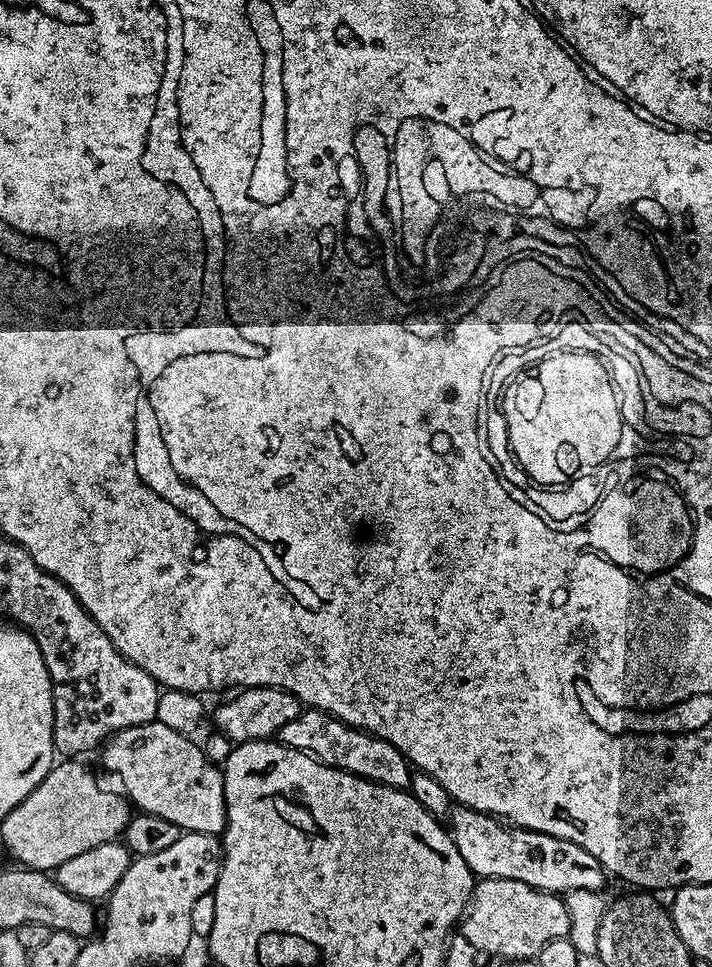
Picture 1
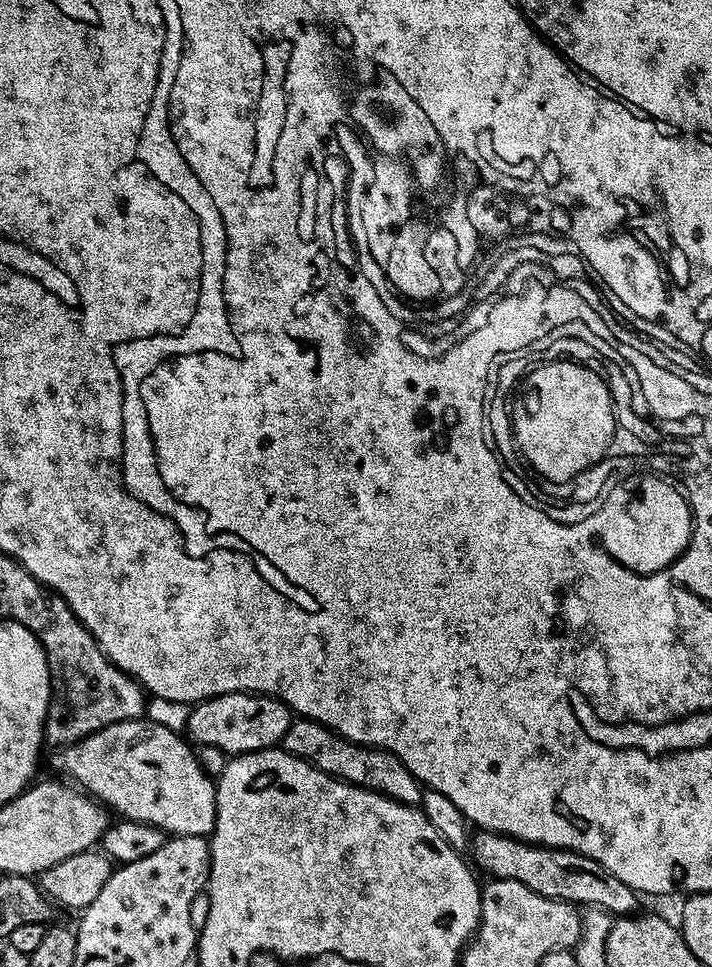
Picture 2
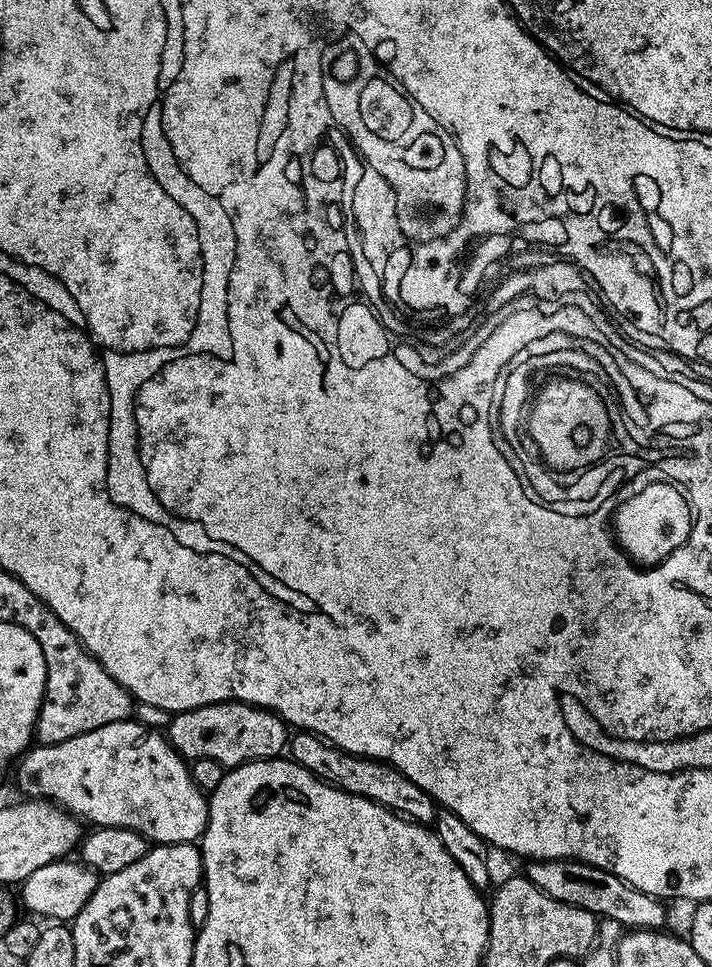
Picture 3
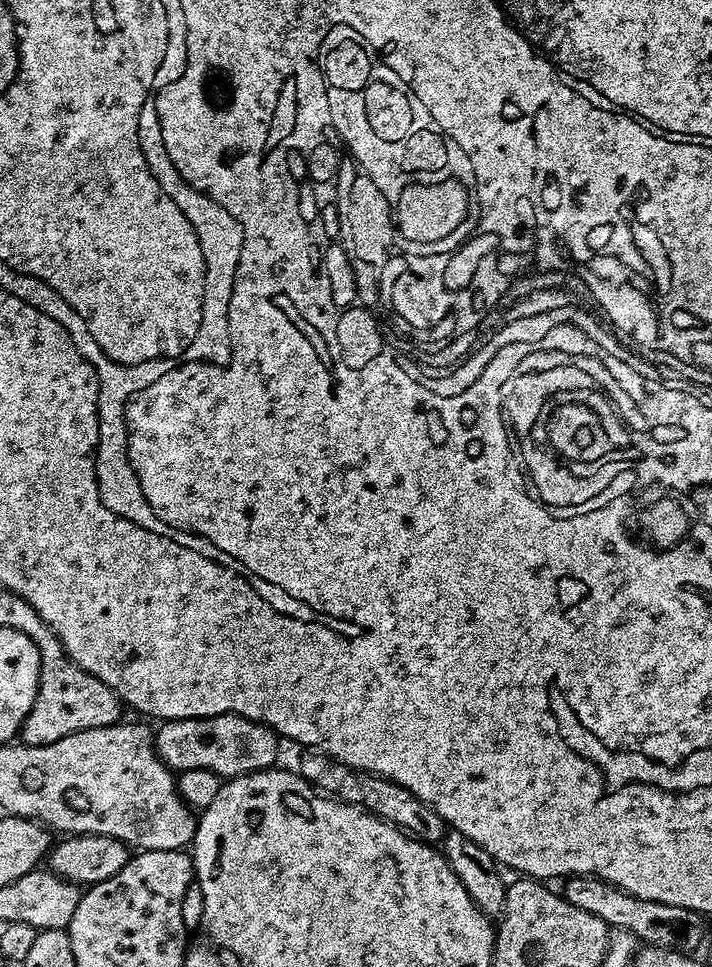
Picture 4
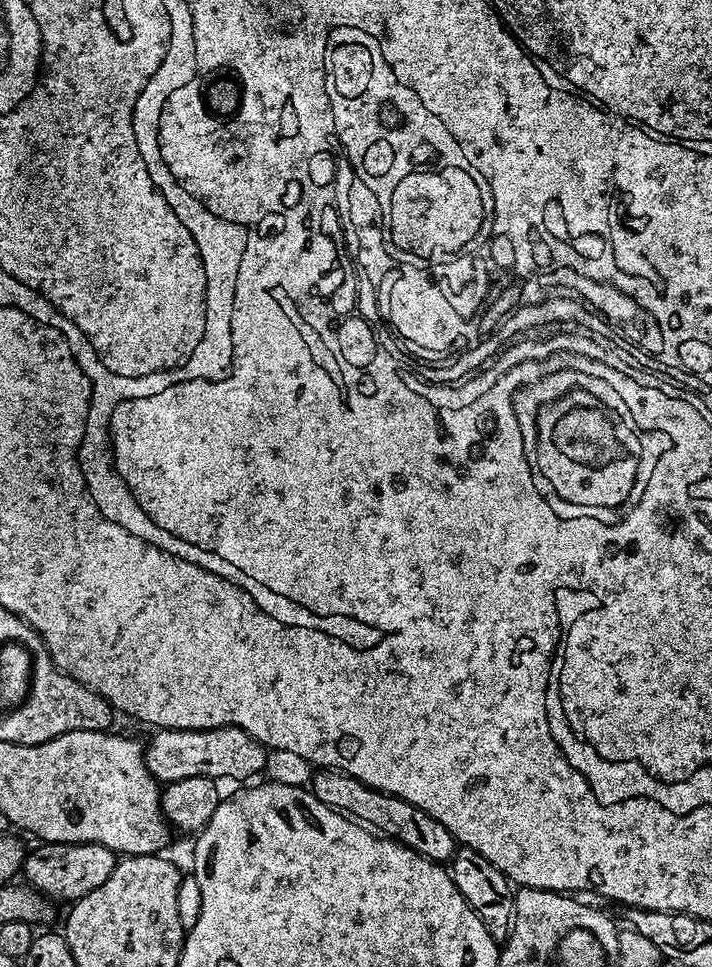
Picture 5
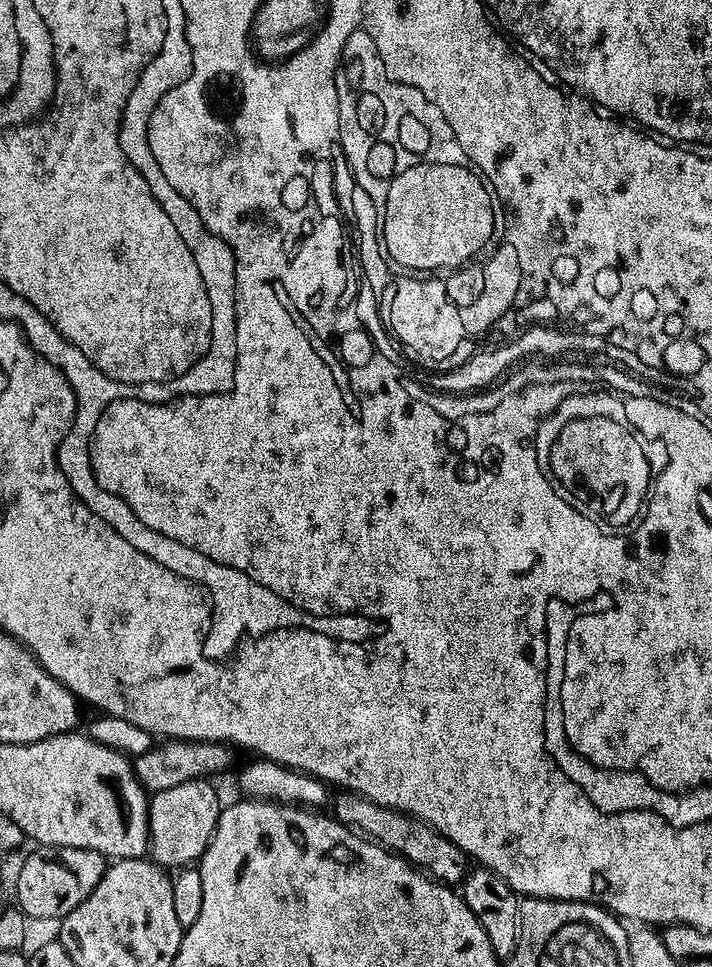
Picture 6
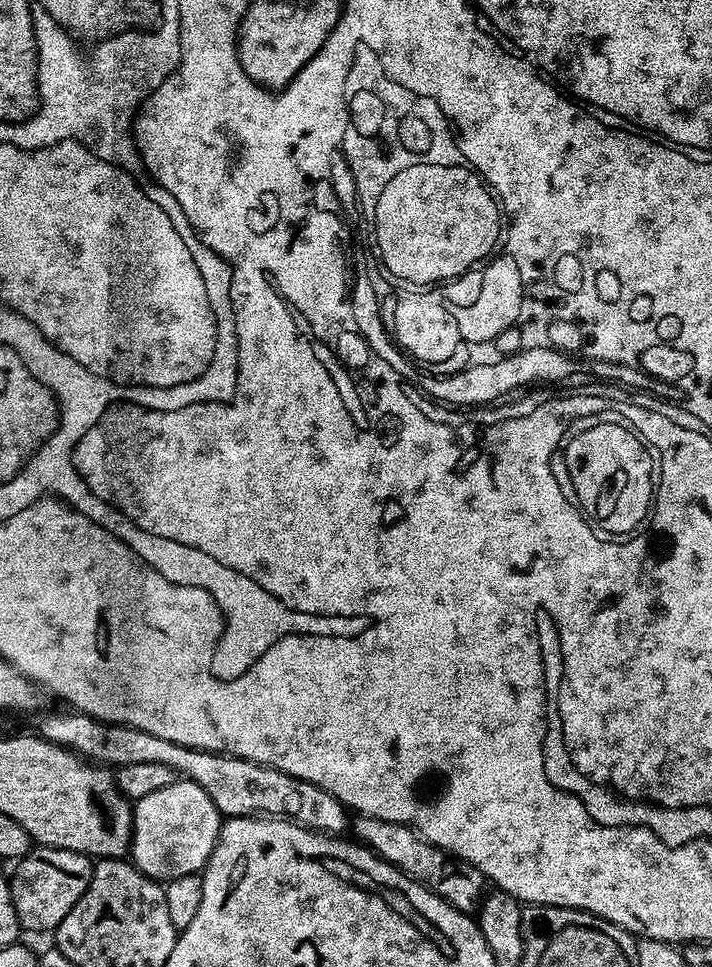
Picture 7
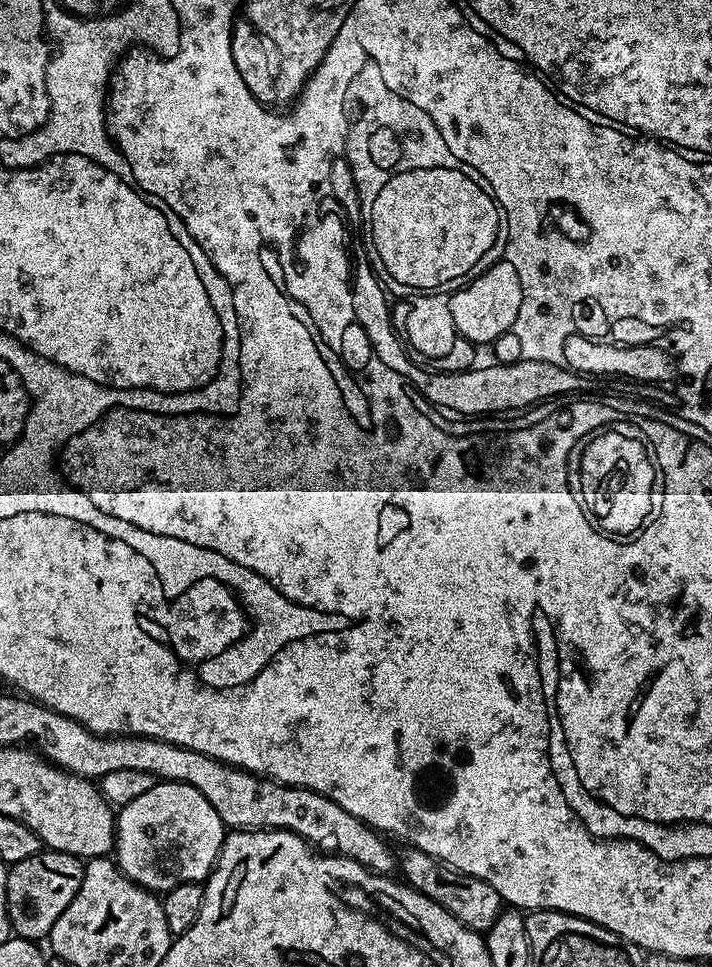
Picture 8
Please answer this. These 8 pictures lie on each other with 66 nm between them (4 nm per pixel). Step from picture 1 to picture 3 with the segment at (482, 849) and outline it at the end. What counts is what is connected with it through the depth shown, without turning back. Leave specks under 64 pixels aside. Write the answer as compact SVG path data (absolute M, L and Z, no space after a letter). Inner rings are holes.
M568 858L536 860L529 864L532 865L526 871L528 879L555 900L585 908L600 918L614 919L624 930L637 928L660 930L665 927L665 905L657 897L631 888L625 880L620 880L610 871L594 868L591 864L583 862L573 862Z

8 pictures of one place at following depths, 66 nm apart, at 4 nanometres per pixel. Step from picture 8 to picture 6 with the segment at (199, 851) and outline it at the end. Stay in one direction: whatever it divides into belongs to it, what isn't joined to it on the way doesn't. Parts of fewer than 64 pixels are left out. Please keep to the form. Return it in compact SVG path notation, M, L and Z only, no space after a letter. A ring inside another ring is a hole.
M207 779L182 782L171 790L155 793L148 801L148 843L150 856L165 870L179 870L199 861L201 854L216 832L216 823L222 811L215 783Z

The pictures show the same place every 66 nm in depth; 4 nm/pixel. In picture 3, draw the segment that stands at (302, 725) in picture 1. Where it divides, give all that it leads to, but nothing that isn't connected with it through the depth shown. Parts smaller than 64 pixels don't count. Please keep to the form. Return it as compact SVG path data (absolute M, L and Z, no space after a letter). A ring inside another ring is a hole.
M297 731L290 740L290 756L297 764L301 764L308 772L313 772L319 780L323 780L346 792L356 796L365 796L366 799L389 808L392 812L418 824L431 825L436 819L438 805L426 790L414 786L410 778L406 778L398 769L387 762L370 760L367 756L356 756L352 752L343 752L335 744L315 736L313 732Z

